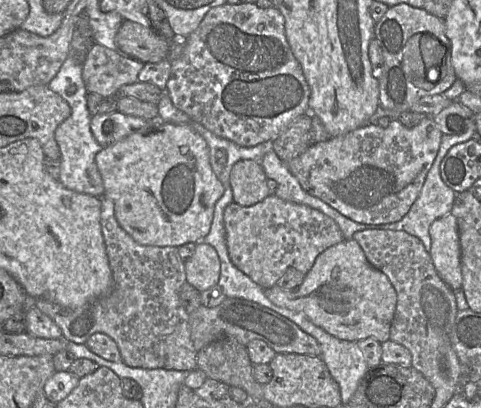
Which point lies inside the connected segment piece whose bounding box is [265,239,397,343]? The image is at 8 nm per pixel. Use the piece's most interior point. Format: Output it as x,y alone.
343,294

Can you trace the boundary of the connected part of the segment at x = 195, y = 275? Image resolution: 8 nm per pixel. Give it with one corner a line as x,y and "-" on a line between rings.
196,244
192,256
185,262
186,281
200,293
218,285
221,263
216,250
209,244

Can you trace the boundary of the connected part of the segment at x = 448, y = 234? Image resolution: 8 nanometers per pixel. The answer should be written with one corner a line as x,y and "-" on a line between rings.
449,213
436,219
429,228
429,234
432,243
429,254
438,275
453,291
460,290
462,288
461,248
455,216

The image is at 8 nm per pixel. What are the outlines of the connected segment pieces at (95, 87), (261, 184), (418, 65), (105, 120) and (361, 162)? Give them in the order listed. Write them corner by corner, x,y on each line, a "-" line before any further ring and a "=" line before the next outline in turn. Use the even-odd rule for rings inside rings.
94,44
83,60
82,78
89,93
116,97
122,86
138,82
144,64
103,45
=
260,161
236,162
231,169
229,180
233,192
233,203
242,207
253,206
270,195
267,187
268,178
=
400,3
388,8
387,12
376,24
374,38
382,50
384,58
383,74
379,78
379,105
391,112
403,113
422,97
441,95
457,80
452,63
452,46
445,34
445,23
423,8
415,8
-
420,33
435,36
445,47
445,56
440,65
440,76
436,83
426,79
427,68
420,51
=
119,111
93,115
90,128
93,136
102,147
108,147
139,131
149,130
161,122
158,120
145,120
123,114
=
432,118
407,128
392,119
386,128
371,124
341,136
311,144
309,148
287,164
303,190
319,198
350,220
362,224
390,224
400,221
419,196
435,157
443,133

